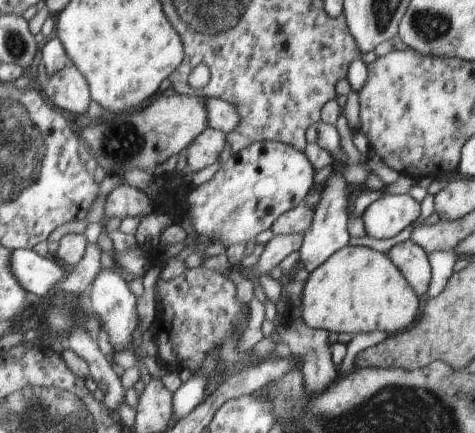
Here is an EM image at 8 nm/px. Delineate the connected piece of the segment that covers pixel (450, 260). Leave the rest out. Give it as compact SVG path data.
M456 250L434 251L427 255L431 266L431 281L427 290L430 298L438 296L457 270L459 265L459 254Z

